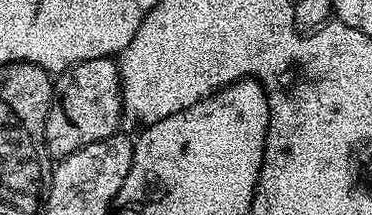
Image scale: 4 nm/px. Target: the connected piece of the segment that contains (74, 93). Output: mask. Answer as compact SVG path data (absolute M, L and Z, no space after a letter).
M105 56L88 62L73 64L56 76L56 104L62 107L62 116L70 123L70 136L58 136L48 147L55 157L70 155L84 144L106 140L119 131L122 123L122 84L118 81L117 59Z

